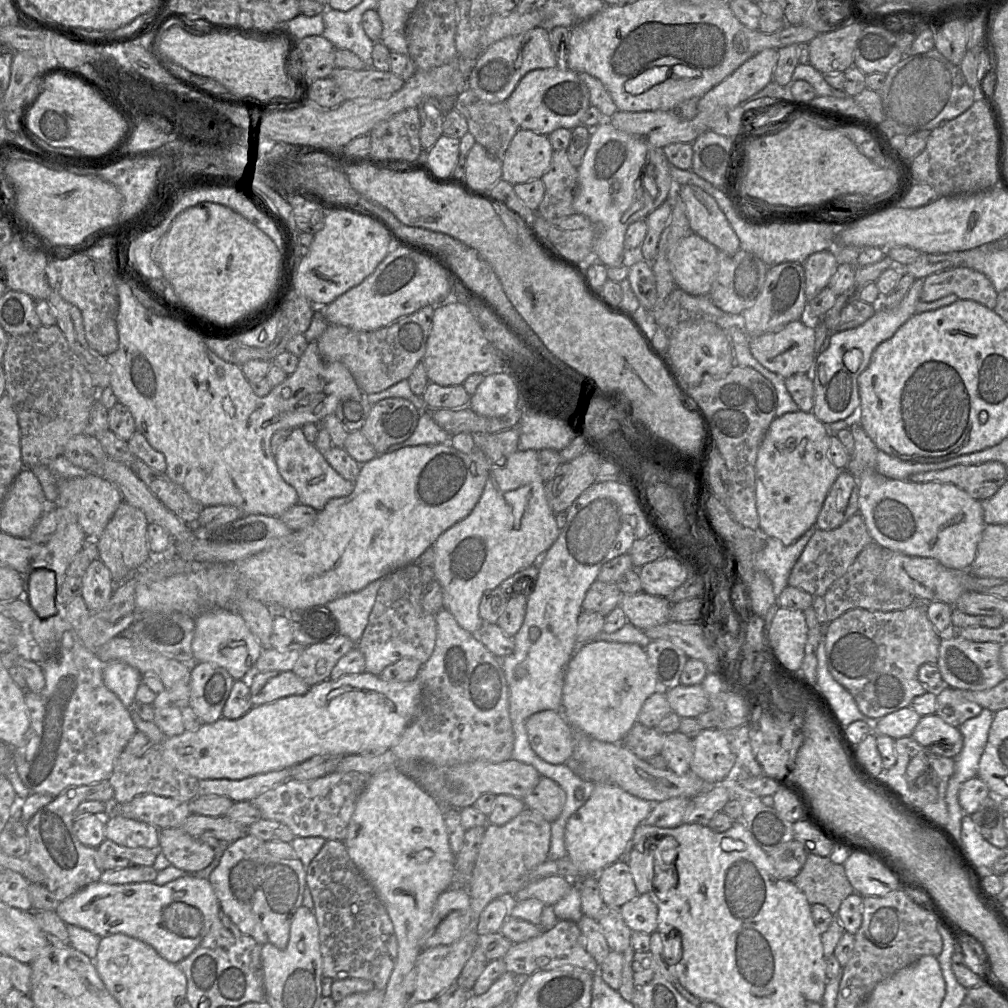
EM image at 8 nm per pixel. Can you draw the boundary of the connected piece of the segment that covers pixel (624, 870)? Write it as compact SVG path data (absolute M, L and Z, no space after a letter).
M624 859L606 866L597 877L600 895L606 907L620 908L639 895L630 868Z

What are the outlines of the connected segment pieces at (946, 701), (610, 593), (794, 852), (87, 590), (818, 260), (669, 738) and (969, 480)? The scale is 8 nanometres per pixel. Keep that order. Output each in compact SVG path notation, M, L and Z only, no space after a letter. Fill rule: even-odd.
M945 685L937 695L936 714L954 727L960 727L983 710L979 704L962 697L961 690Z
M596 579L586 593L582 609L598 612L606 617L618 606L622 594L616 583L602 582Z
M792 840L782 844L767 855L779 876L792 880L799 874L808 854L801 843Z
M100 560L90 562L83 577L81 596L91 612L103 610L109 603L115 585L110 570Z
M824 250L810 255L802 265L805 273L805 295L809 302L828 286L838 267L838 257L834 250Z
M678 731L664 735L660 755L666 761L667 768L677 775L690 771L693 758L692 740Z
M998 461L957 465L944 470L913 474L909 481L952 483L979 501L992 497L1007 480L1007 469Z

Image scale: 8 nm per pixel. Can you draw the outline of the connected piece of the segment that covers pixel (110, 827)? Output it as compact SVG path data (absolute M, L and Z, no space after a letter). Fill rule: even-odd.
M119 815L105 818L105 838L120 846L157 850L159 833L160 830L157 827L145 822Z

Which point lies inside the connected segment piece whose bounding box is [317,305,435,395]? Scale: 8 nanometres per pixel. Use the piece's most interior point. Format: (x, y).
(378, 359)

